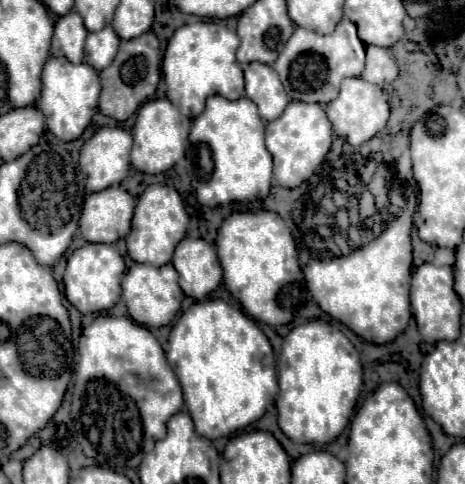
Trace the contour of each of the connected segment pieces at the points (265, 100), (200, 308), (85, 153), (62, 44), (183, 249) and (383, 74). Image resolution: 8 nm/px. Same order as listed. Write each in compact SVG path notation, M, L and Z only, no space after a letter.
M252 63L244 67L245 96L258 105L264 121L274 121L290 103L288 93L280 85L276 71L270 65Z
M222 299L194 303L177 318L170 331L168 345L168 363L182 385L184 401L190 411L190 417L194 419L198 435L214 441L234 431L240 431L258 421L266 413L268 405L274 403L274 397L278 393L278 379L272 345L268 337L260 331L258 323L240 309L232 307L230 303Z
M102 127L98 129L82 147L80 151L80 171L86 175L86 191L94 193L106 189L114 183L120 183L130 171L130 149L132 149L132 135L122 127Z
M76 11L60 17L54 27L52 55L68 57L68 61L72 61L72 63L82 63L86 35L88 35L88 31L84 27L84 21Z
M184 237L174 251L172 265L180 275L180 289L196 301L206 299L222 281L216 247L204 239Z
M368 45L366 47L366 69L362 73L362 79L378 87L386 87L396 79L396 75L398 75L398 67L396 67L394 57L388 53L388 49Z

